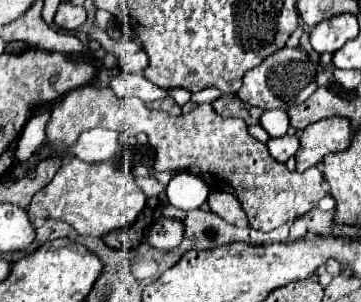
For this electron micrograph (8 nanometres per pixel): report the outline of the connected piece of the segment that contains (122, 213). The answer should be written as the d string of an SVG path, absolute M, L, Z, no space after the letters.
M68 163L68 165L62 165L58 169L58 173L54 175L54 179L42 189L38 191L34 197L32 197L32 203L30 203L30 209L28 209L28 217L34 221L38 217L44 217L44 219L60 219L60 221L66 221L70 223L80 235L106 235L114 229L122 229L122 227L130 227L136 223L138 215L142 213L146 205L146 195L142 193L142 189L136 185L134 177L120 171L118 167L114 165L108 165L108 163Z

